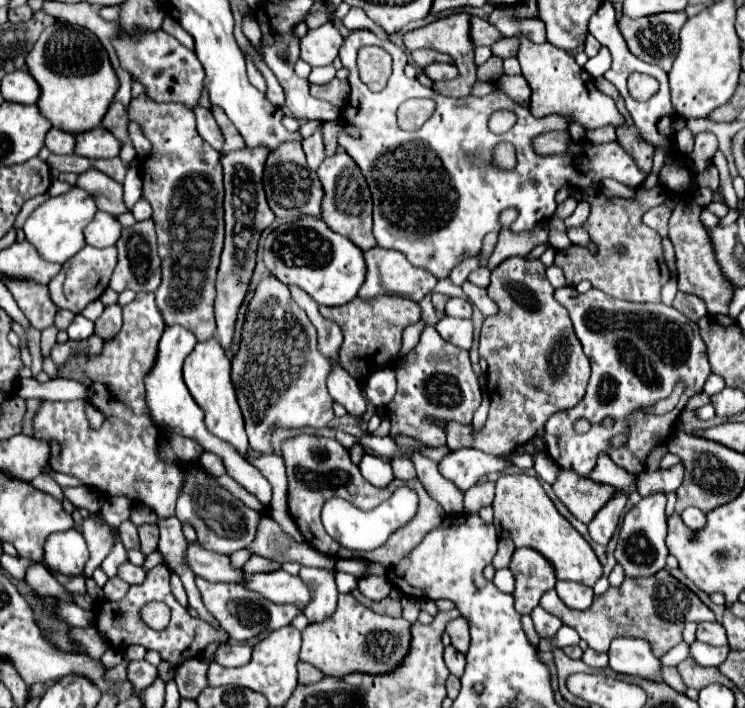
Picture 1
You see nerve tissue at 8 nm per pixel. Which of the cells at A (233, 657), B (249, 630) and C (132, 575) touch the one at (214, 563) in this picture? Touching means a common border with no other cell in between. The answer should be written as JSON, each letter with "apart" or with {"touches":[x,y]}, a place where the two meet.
{"A":"apart","B":{"touches":[217,582]},"C":"apart"}

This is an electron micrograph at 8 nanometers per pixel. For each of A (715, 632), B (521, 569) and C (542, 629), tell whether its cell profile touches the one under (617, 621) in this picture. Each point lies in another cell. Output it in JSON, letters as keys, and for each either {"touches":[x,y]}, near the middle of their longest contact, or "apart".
{"A":{"touches":[705,620]},"B":{"touches":[544,593]},"C":{"touches":[551,613]}}

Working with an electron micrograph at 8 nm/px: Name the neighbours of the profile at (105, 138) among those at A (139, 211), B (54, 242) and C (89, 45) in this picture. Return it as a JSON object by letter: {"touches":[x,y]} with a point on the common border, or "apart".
{"A":"apart","B":"apart","C":{"touches":[88,129]}}

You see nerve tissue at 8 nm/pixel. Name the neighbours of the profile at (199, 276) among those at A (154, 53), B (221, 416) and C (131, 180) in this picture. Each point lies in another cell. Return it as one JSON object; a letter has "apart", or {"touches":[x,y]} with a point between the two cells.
{"A":{"touches":[167,102]},"B":{"touches":[205,339]},"C":{"touches":[141,180]}}

